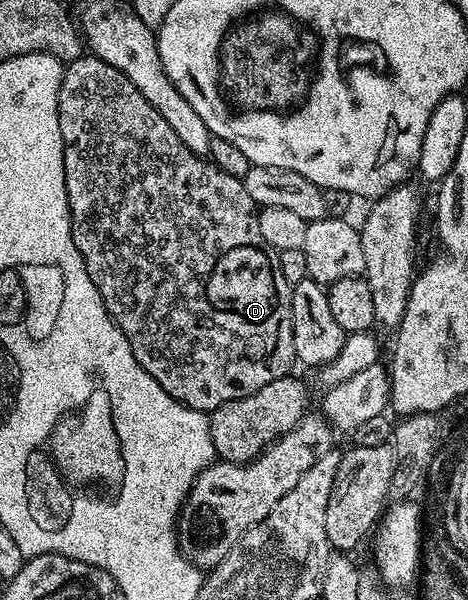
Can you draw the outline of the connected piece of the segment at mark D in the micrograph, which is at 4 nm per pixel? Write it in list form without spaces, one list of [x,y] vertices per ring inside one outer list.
[[[86,53],[82,58],[65,64],[58,94],[58,116],[64,149],[64,185],[70,210],[72,241],[76,241],[76,249],[80,249],[88,277],[92,277],[104,301],[108,318],[114,322],[115,327],[122,330],[124,337],[128,337],[128,345],[132,345],[132,353],[136,353],[136,361],[144,365],[146,374],[152,376],[170,398],[191,407],[195,413],[212,412],[228,401],[248,397],[256,393],[256,389],[264,389],[264,385],[291,374],[295,370],[293,367],[296,367],[290,300],[292,284],[284,281],[284,273],[280,273],[278,252],[260,234],[256,204],[252,197],[248,197],[242,180],[224,173],[209,158],[192,153],[192,149],[188,149],[188,145],[176,137],[168,121],[164,121],[164,117],[160,117],[160,113],[148,105],[144,93],[132,85],[126,74],[95,55]]]

